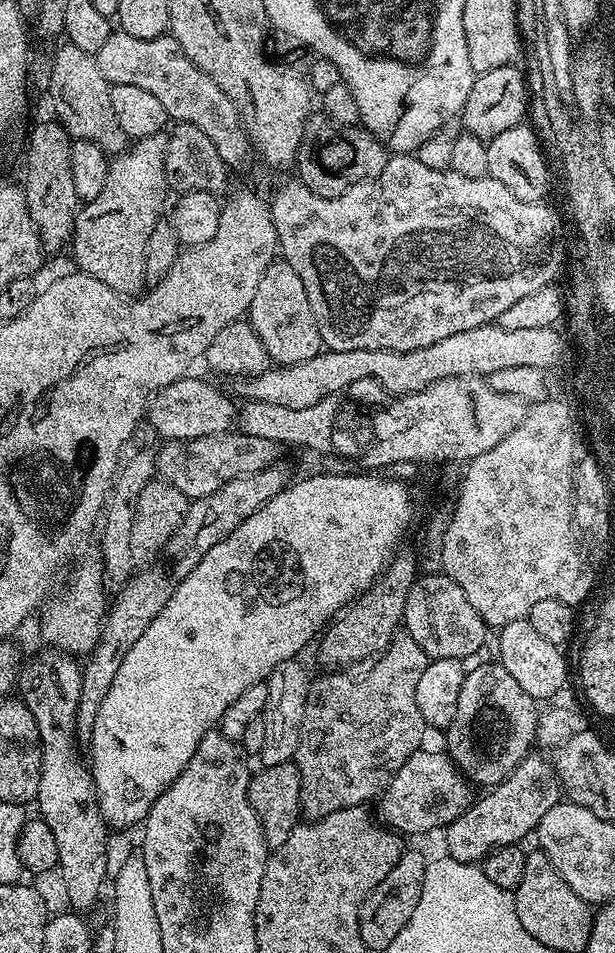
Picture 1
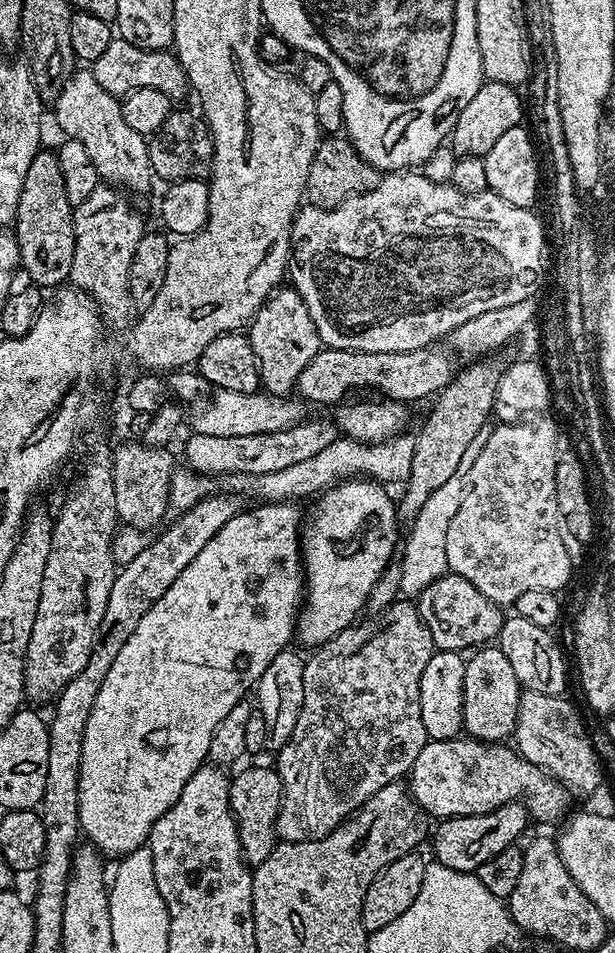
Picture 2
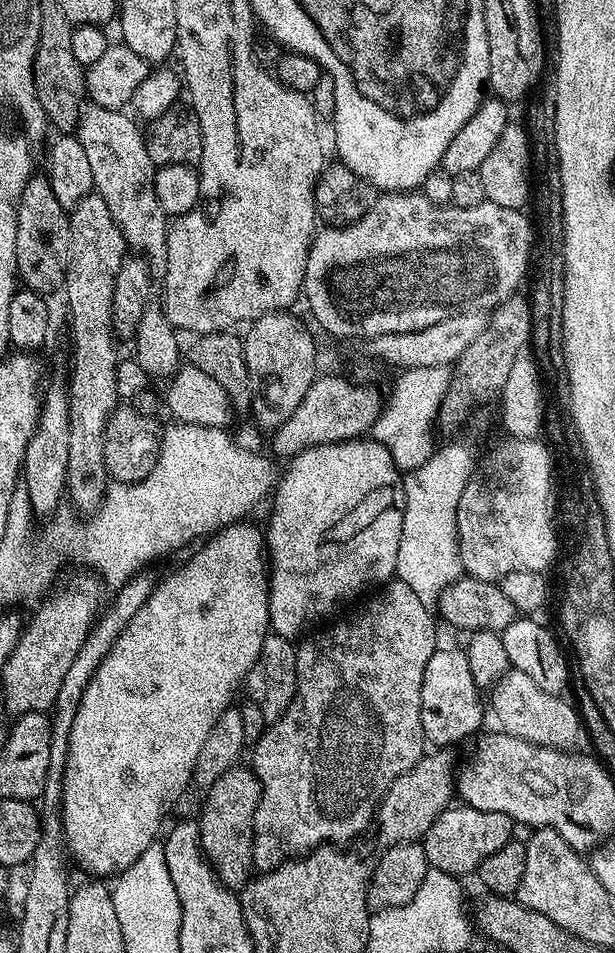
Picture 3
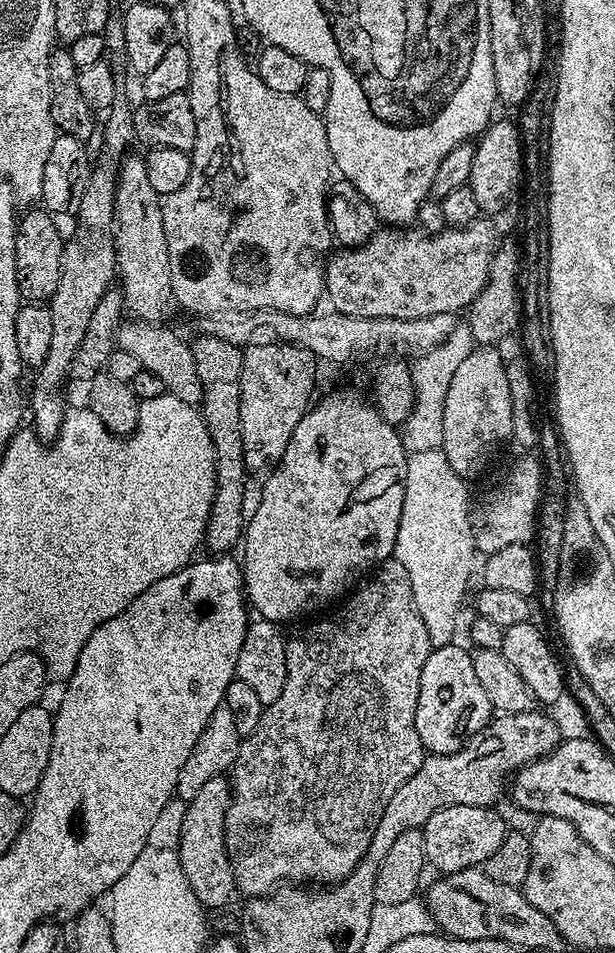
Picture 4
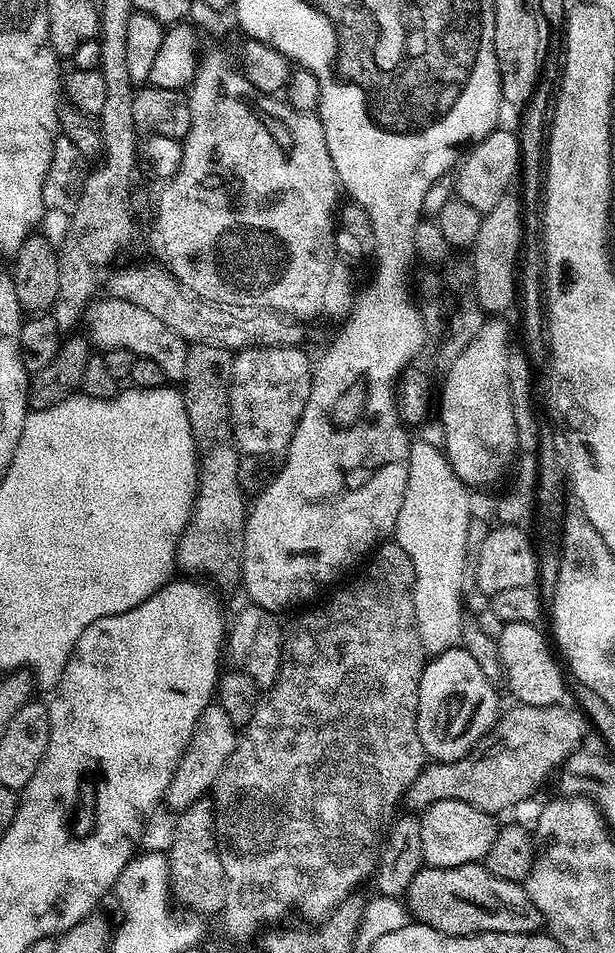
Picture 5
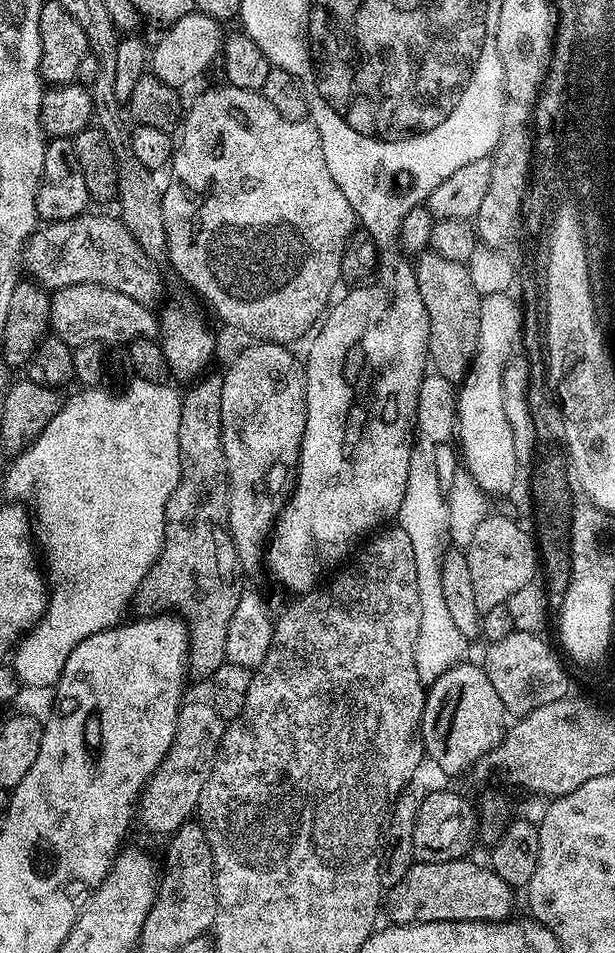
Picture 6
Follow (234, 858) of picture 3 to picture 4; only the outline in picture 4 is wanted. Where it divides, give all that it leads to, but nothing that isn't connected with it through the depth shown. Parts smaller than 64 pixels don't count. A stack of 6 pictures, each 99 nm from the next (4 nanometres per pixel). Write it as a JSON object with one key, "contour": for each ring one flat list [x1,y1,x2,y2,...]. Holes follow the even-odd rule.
{"contour":[[227,775,215,776,194,794,192,800,187,801,184,812,184,821,180,824,180,844,178,851,182,870,194,890,194,894,204,905,205,909,220,908,228,899,231,898,232,892,237,891,236,872,232,868,232,860,228,857,228,851,224,845,224,823,226,822,226,813,228,813,228,804,232,801,232,786]]}

